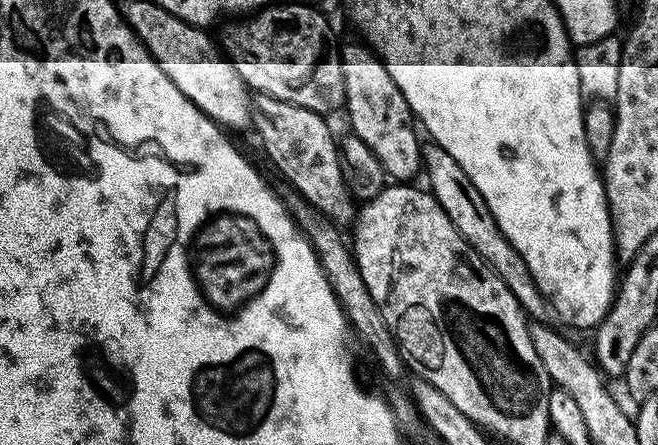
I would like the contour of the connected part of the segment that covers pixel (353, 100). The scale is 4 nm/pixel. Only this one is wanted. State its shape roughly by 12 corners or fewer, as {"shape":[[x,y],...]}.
{"shape":[[367,43],[338,48],[351,135],[389,181],[415,181],[422,140]]}

